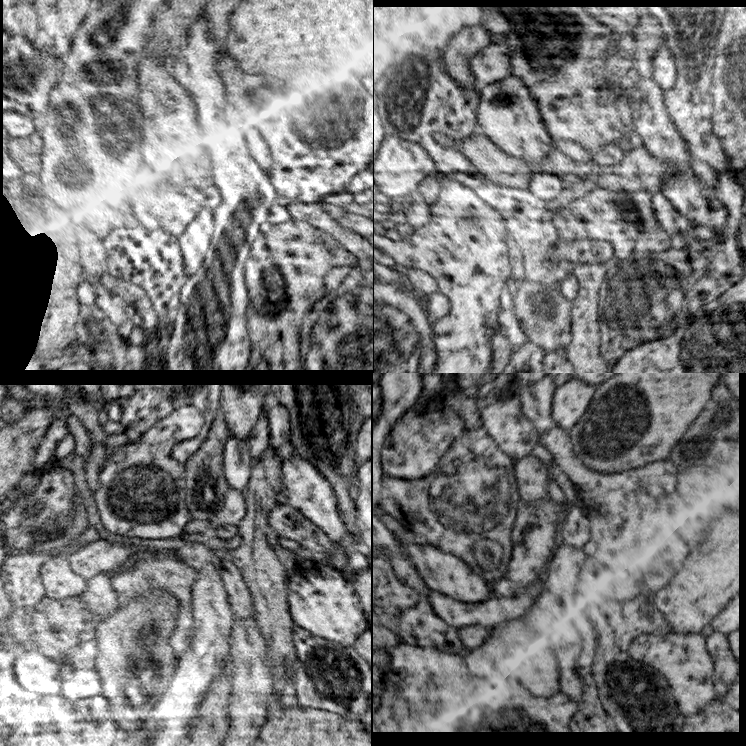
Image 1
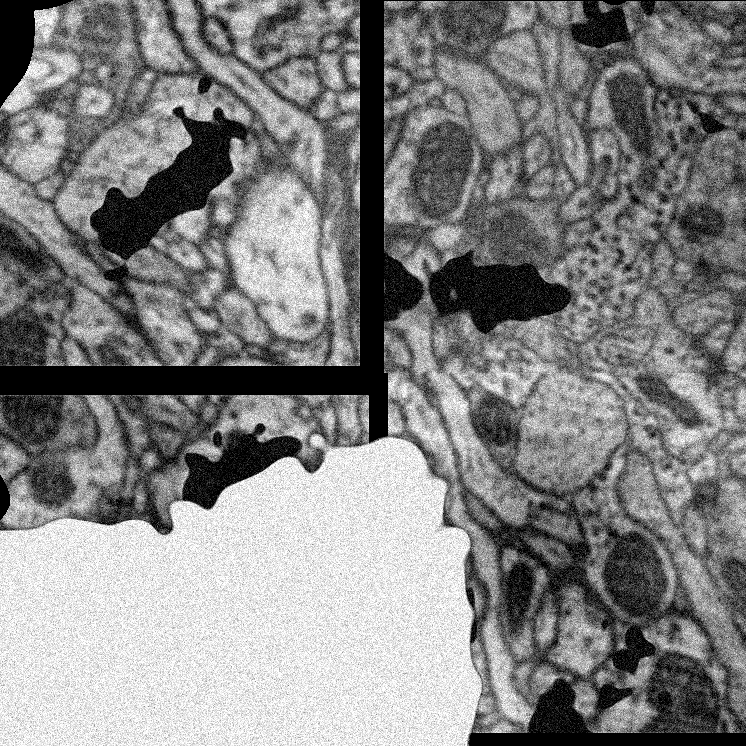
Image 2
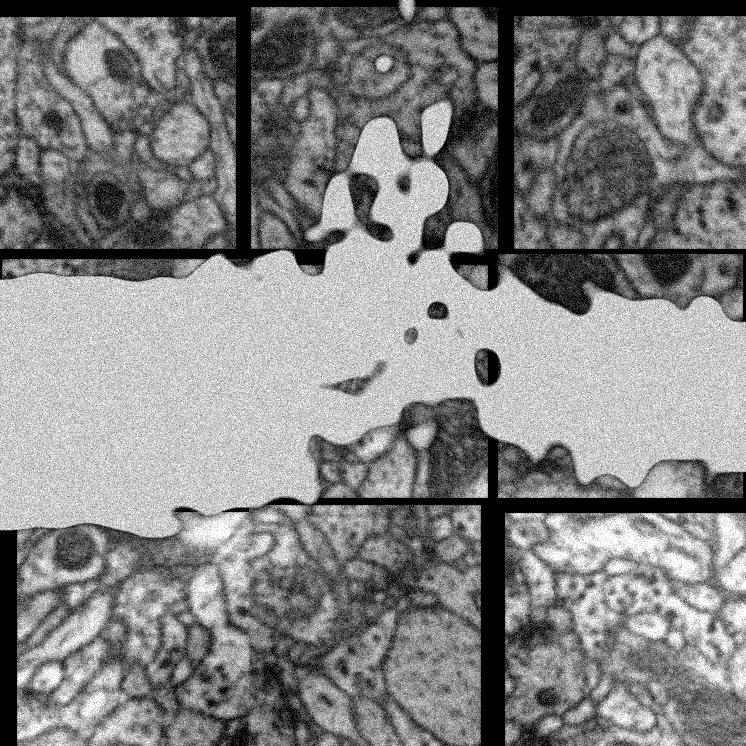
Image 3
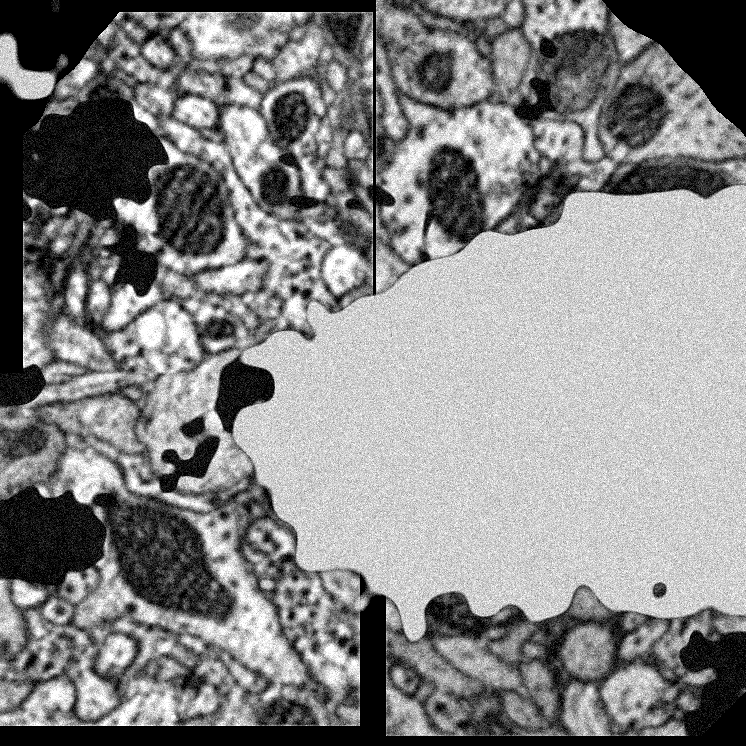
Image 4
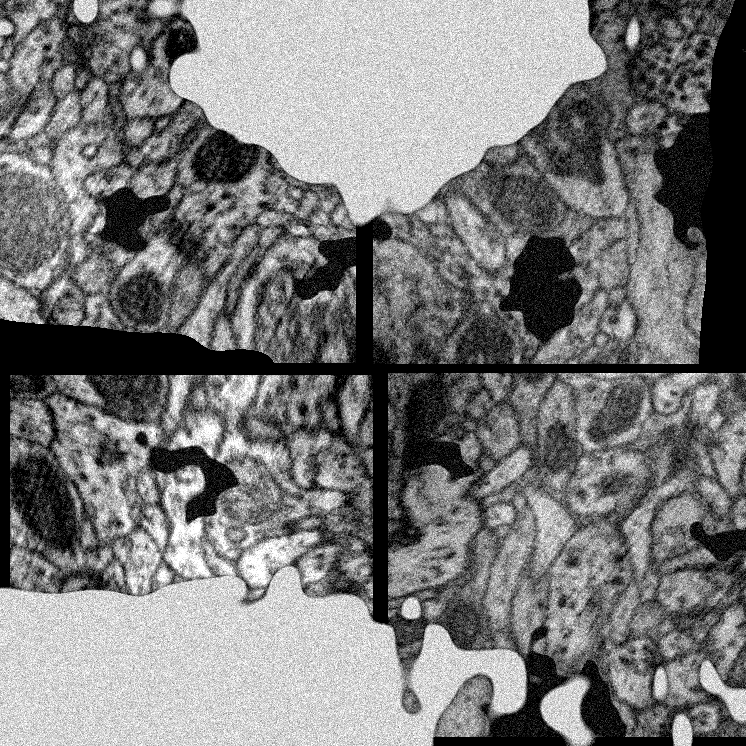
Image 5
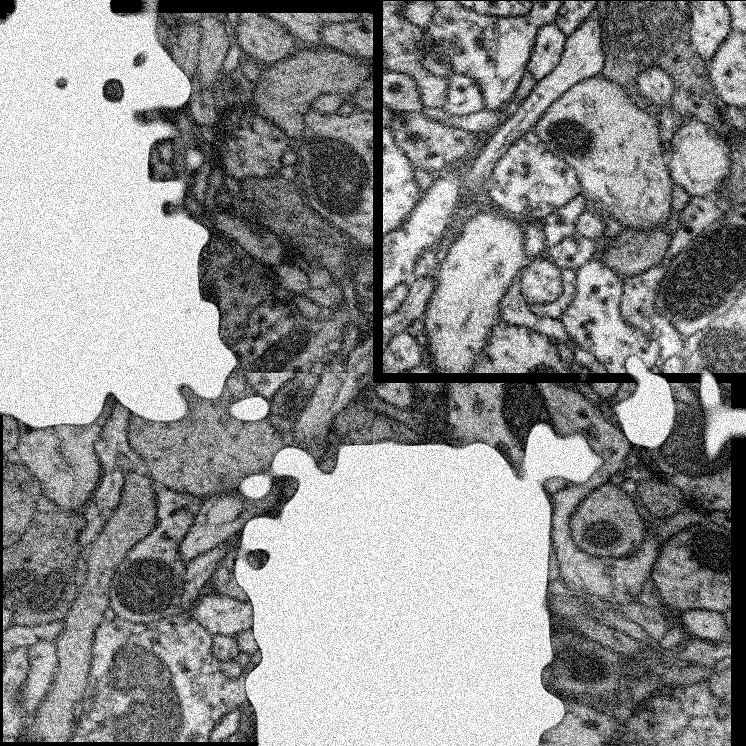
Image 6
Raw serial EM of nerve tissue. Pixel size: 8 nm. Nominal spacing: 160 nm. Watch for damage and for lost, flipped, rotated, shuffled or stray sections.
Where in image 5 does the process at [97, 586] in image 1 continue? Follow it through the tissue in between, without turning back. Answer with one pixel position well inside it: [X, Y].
[623, 608]

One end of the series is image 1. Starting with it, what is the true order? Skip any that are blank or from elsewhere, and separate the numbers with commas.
1, 5, 4, 6, 2, 3

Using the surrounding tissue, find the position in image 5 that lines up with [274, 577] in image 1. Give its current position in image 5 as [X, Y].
[484, 544]

